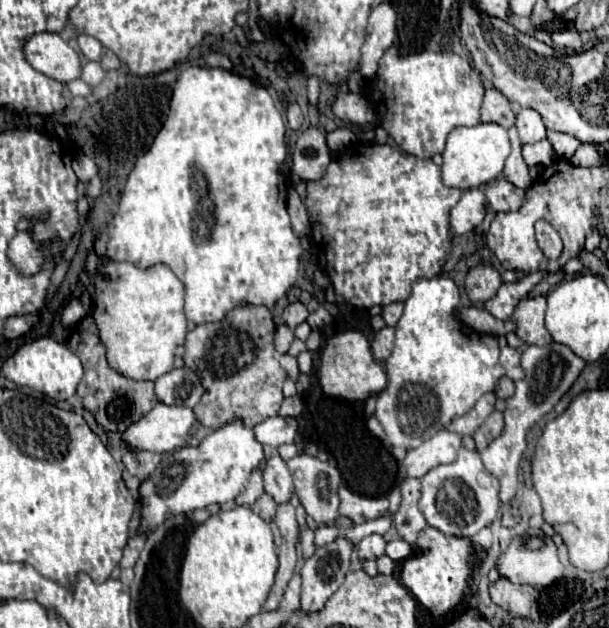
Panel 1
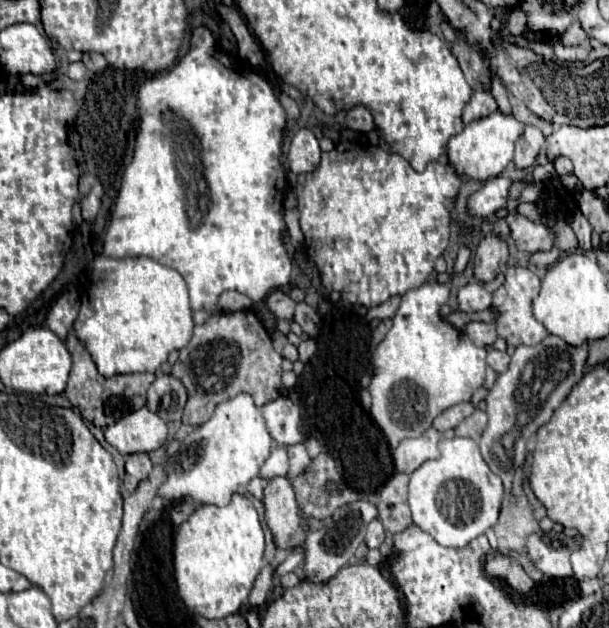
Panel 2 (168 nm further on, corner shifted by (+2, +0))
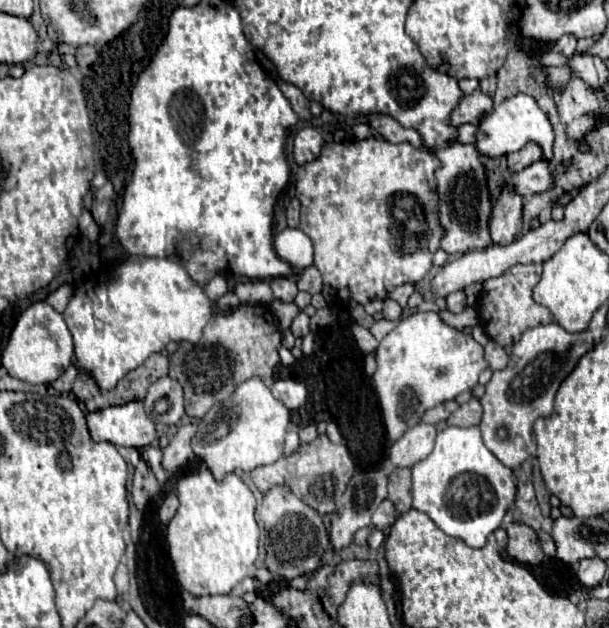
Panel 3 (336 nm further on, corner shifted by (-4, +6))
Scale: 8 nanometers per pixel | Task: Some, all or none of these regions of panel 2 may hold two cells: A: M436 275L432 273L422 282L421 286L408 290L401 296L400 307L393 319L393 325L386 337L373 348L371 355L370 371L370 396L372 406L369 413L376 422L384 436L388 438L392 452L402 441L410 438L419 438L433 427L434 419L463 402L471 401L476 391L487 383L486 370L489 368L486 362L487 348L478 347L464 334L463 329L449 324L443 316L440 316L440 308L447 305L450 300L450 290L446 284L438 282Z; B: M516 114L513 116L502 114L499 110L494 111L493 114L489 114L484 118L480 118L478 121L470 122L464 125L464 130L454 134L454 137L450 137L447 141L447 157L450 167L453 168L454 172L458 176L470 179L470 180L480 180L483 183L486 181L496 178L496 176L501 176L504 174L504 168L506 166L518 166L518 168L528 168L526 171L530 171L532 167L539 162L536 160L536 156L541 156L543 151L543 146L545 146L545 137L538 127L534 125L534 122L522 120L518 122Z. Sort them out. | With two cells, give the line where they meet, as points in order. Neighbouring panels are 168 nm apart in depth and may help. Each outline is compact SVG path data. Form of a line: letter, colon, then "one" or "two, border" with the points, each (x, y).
A: one
B: two, border (525, 122), (515, 141), (512, 165)

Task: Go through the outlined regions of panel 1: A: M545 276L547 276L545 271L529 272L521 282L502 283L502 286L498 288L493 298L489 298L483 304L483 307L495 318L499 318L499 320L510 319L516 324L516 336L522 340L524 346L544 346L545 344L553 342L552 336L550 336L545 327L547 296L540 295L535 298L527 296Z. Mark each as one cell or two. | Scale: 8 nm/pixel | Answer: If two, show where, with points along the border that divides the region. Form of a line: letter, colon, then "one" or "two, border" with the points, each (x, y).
A: two, border (526, 296), (524, 295), (516, 303), (509, 318)

